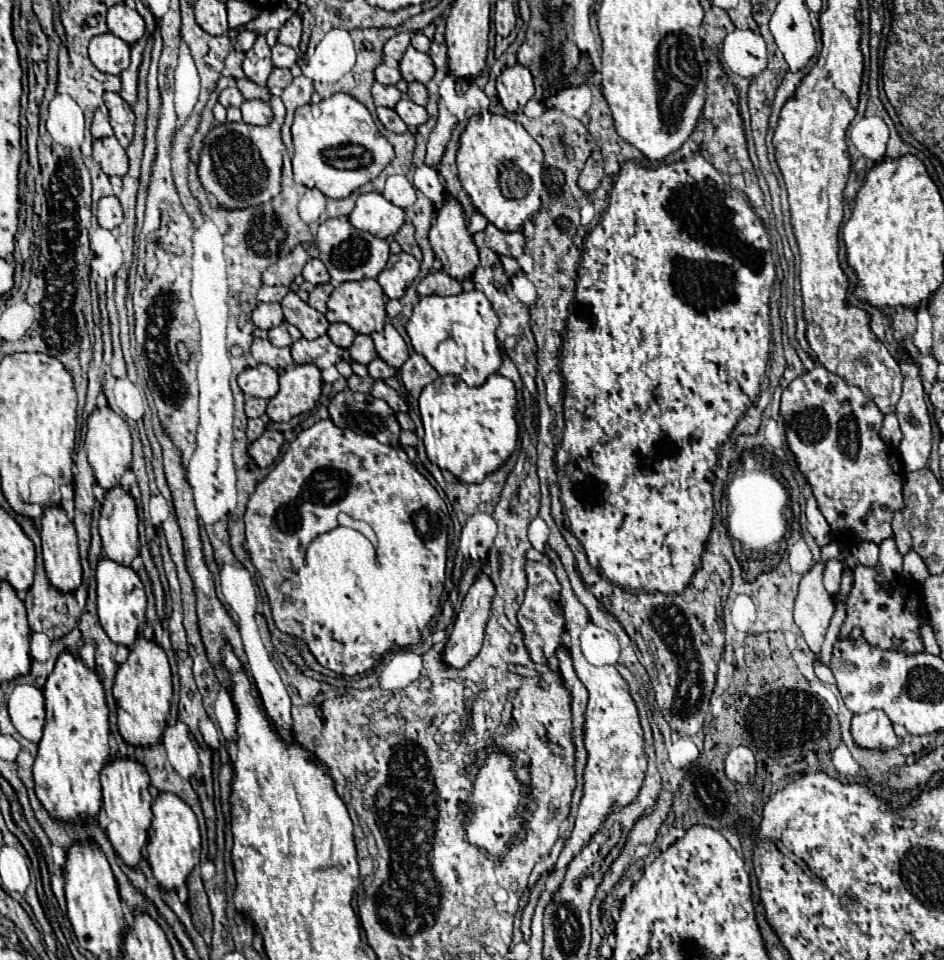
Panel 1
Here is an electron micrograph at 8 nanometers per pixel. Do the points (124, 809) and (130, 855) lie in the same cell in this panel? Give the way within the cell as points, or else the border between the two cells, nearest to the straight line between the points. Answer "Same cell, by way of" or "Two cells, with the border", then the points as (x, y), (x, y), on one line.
Same cell, by way of (129, 831)

